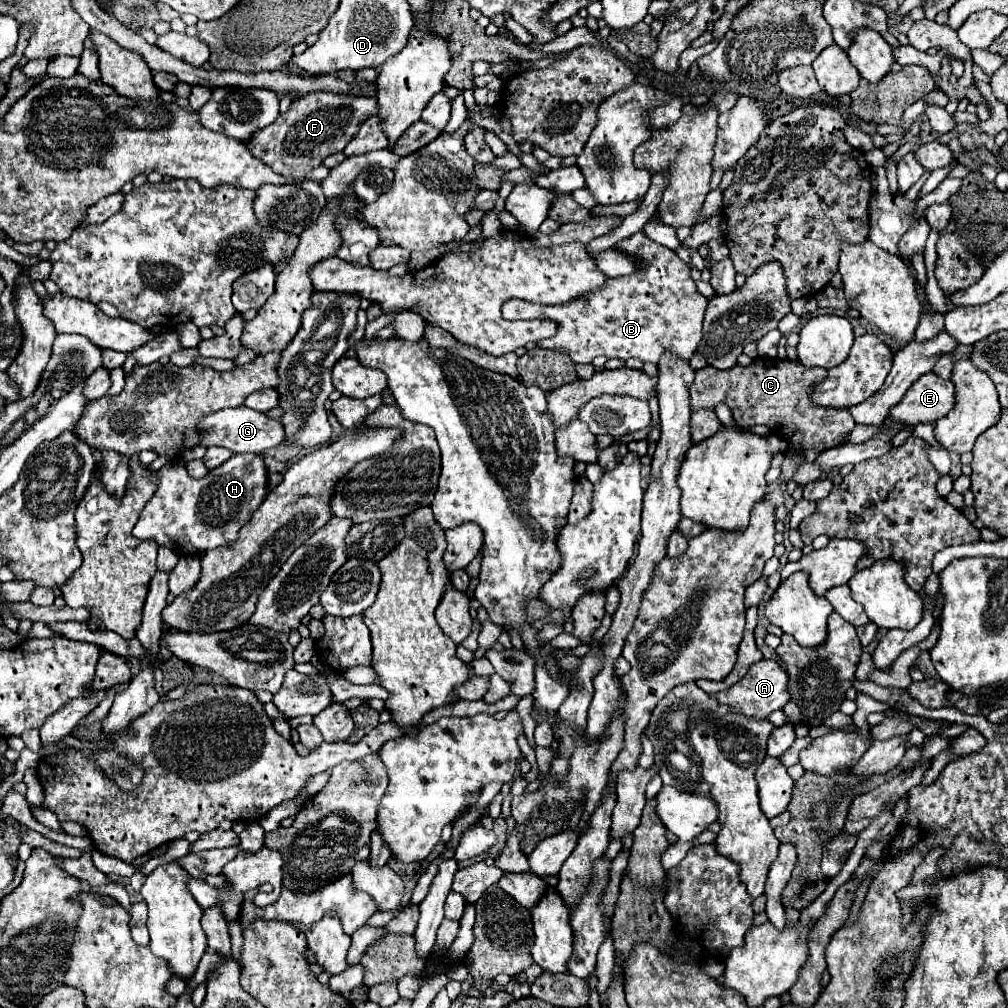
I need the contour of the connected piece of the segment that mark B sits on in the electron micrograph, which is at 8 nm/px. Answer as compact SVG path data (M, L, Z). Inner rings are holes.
M635 233L629 239L623 239L615 245L615 249L631 255L639 263L639 271L619 277L619 279L607 279L599 291L591 291L591 295L585 295L583 299L573 299L571 303L563 305L539 305L529 303L523 299L511 299L503 303L503 317L507 321L517 319L551 319L557 323L557 335L551 339L543 339L539 347L545 349L557 349L567 353L575 363L591 363L597 355L603 357L615 357L627 361L629 357L637 357L641 361L659 363L659 357L665 351L671 351L683 359L691 359L695 353L699 341L701 341L701 323L707 307L707 299L695 289L695 281L691 279L687 263L683 263L671 249L651 241L645 233Z

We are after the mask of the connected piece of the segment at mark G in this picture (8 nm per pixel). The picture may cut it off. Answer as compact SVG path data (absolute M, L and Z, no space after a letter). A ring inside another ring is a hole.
M245 405L235 407L235 409L221 409L217 413L205 415L199 423L199 433L201 433L201 443L203 447L227 447L233 453L255 453L261 455L263 451L277 447L279 443L285 441L285 431L283 425L277 419L269 419L265 413L259 413L255 409L249 409Z

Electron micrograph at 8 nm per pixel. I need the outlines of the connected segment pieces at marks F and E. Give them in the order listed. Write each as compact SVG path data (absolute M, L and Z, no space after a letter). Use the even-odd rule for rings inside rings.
M309 93L291 103L285 113L279 113L275 123L247 141L249 151L267 163L275 173L301 181L311 169L319 167L325 157L343 151L347 143L357 135L359 127L371 115L377 115L375 97L353 97L339 93Z
M935 373L919 377L903 399L891 409L891 417L907 425L935 423L955 407L955 385Z

